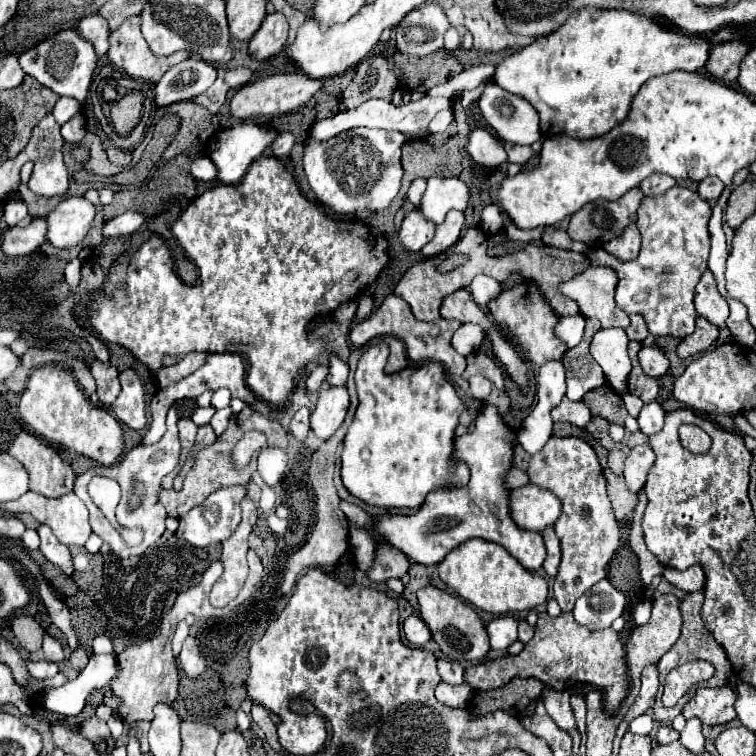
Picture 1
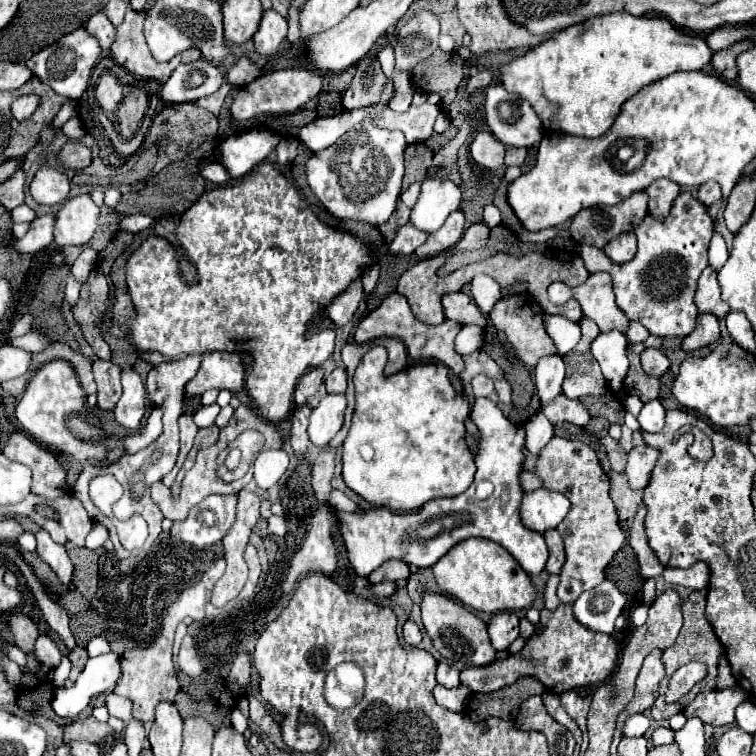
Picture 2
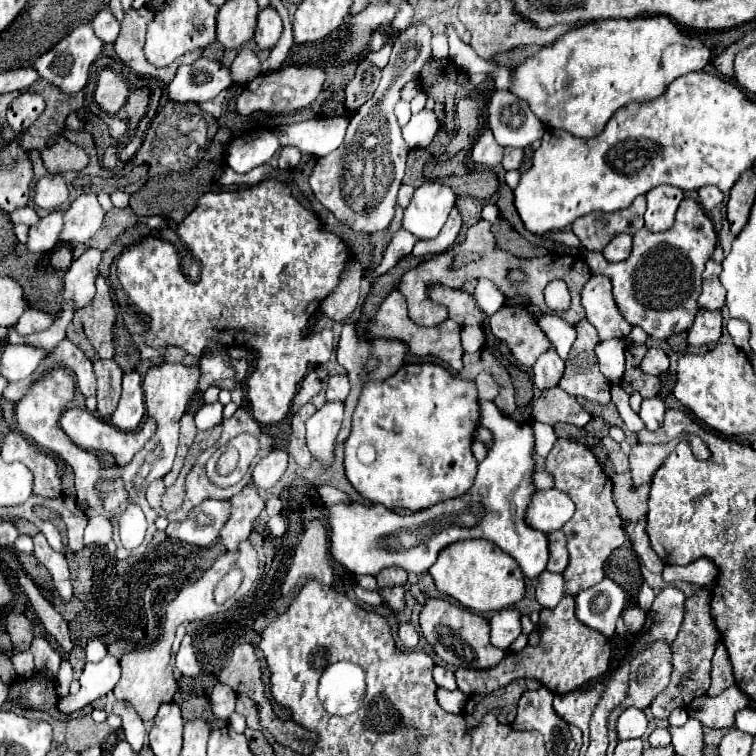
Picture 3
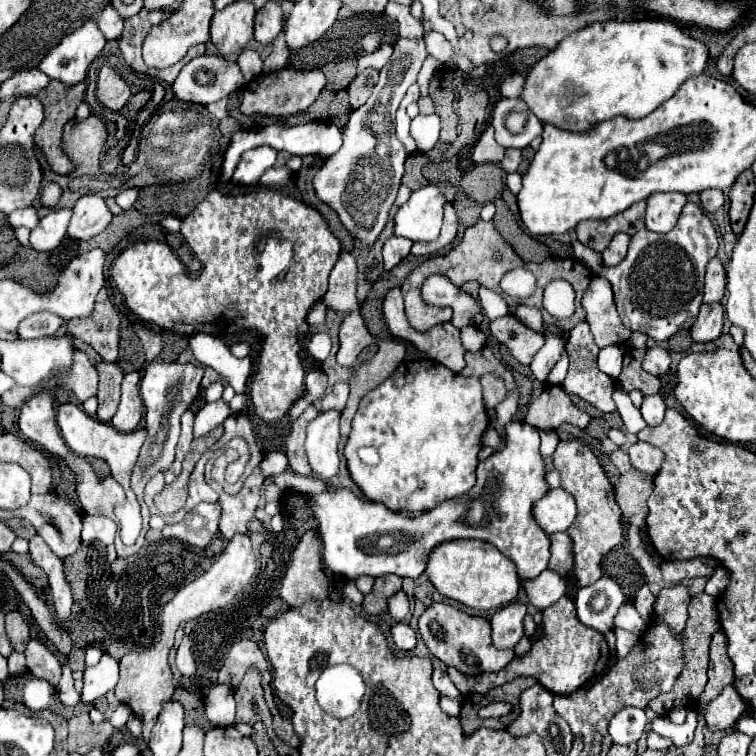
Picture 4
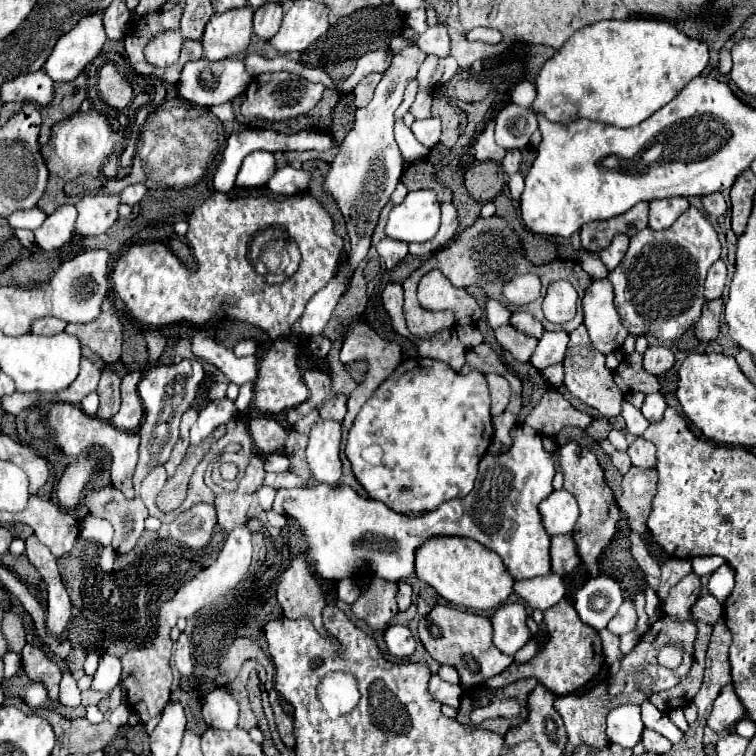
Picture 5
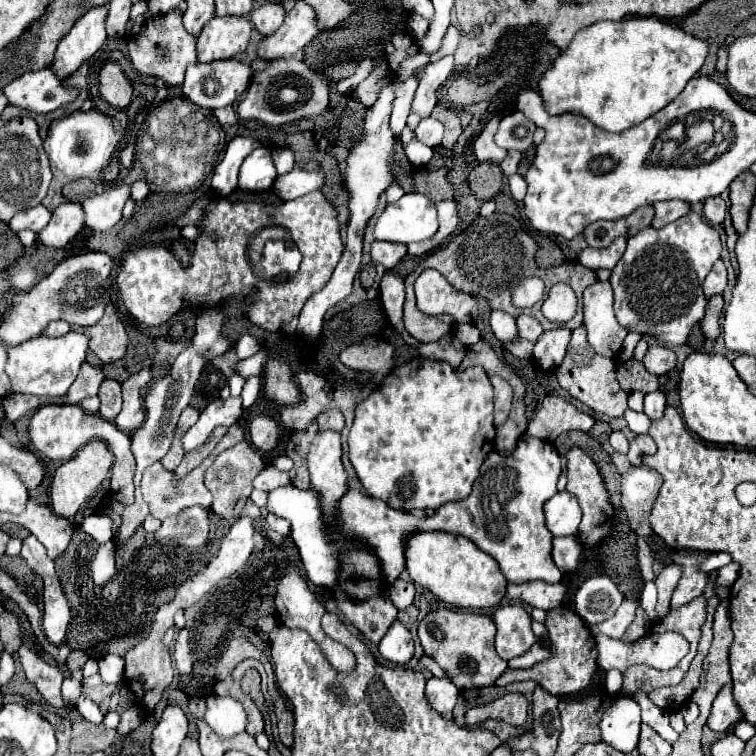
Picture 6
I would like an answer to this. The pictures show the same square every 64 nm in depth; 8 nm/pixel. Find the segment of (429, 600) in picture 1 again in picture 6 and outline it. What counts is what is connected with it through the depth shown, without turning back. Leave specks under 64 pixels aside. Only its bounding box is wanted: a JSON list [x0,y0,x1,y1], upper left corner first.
[418,608,508,690]

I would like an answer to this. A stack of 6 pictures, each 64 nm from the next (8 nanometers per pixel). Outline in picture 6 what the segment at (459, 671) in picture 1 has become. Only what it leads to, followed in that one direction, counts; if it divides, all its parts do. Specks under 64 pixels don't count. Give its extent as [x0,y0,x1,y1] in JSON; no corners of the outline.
[426,678,460,714]

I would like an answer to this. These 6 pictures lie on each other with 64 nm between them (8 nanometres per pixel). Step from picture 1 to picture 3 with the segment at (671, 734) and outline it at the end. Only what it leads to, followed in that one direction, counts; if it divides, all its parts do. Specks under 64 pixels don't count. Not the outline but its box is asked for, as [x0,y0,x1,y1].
[648,728,670,746]

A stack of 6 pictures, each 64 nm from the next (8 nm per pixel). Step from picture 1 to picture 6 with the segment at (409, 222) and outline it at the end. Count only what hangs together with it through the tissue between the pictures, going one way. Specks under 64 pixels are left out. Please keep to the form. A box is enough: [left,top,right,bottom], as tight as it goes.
[372,242,406,268]

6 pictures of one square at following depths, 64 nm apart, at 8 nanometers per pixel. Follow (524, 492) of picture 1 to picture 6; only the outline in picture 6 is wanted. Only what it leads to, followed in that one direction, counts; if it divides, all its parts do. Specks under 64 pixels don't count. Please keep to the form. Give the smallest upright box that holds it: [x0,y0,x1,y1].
[544,492,582,536]

